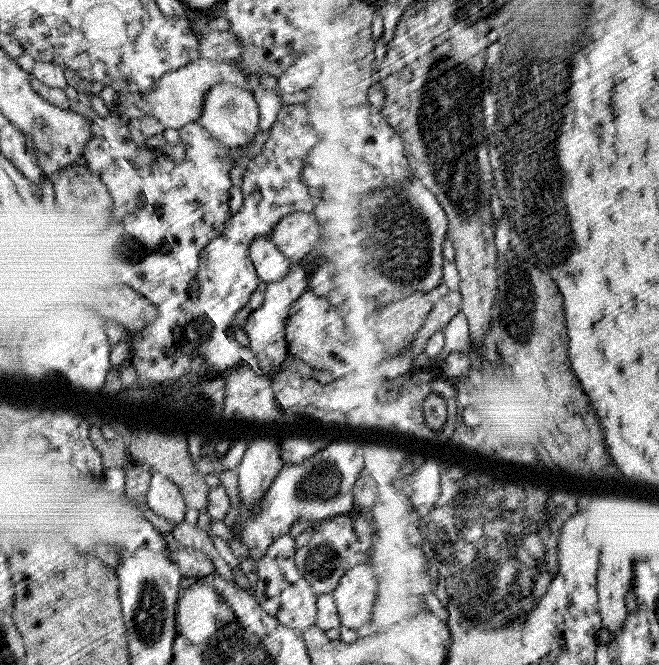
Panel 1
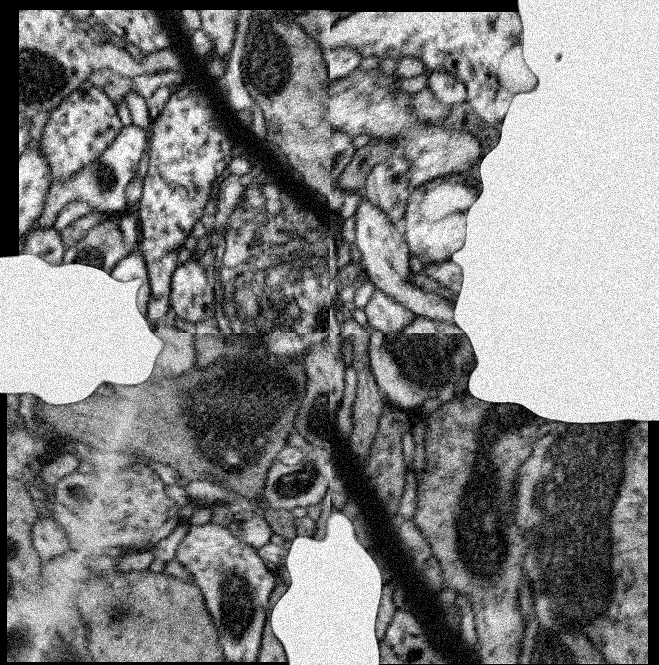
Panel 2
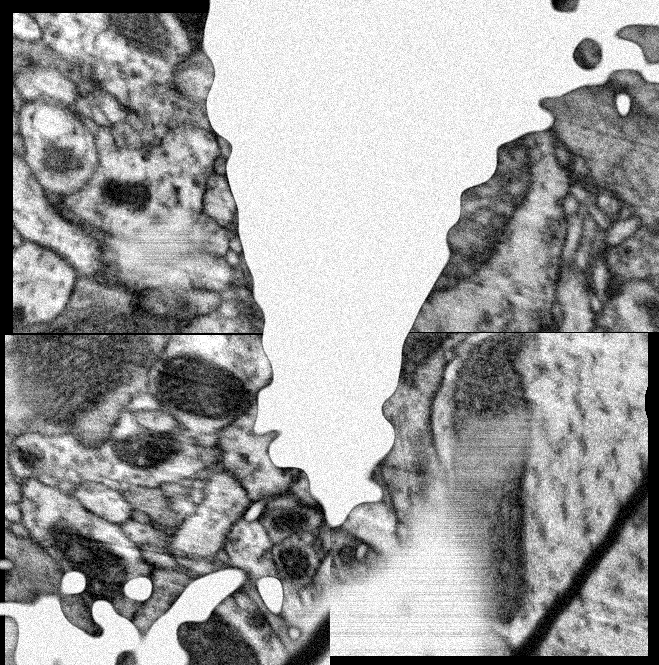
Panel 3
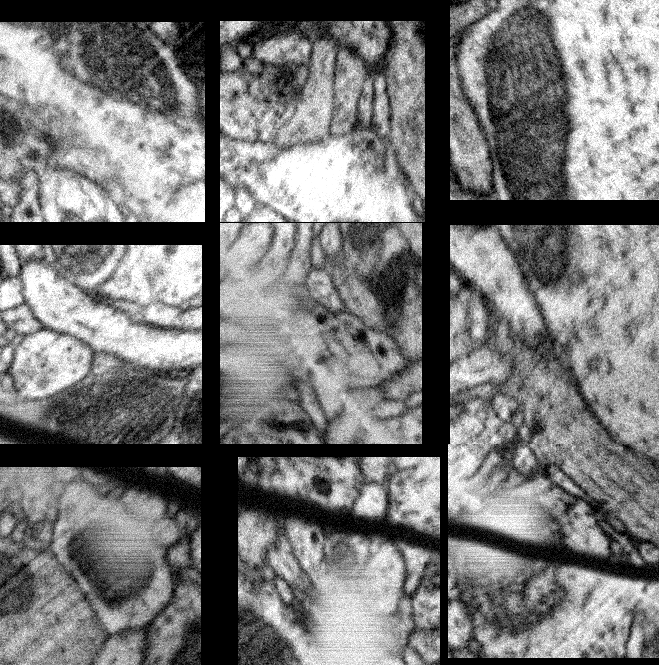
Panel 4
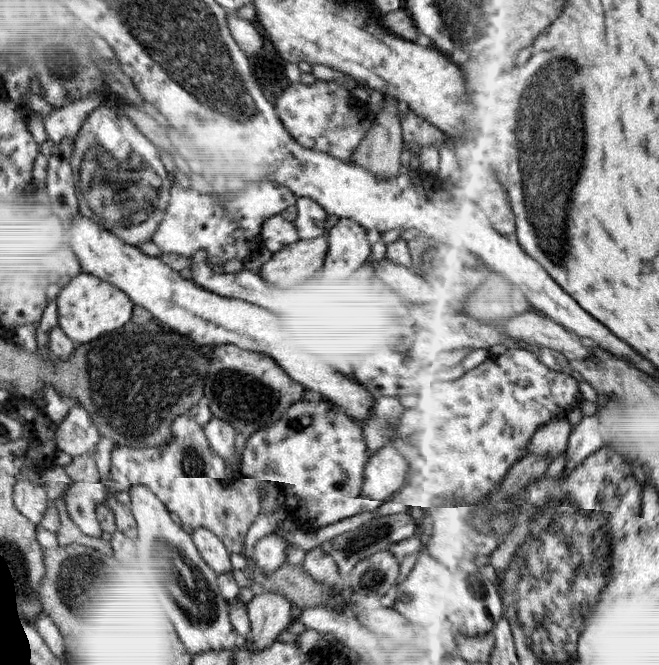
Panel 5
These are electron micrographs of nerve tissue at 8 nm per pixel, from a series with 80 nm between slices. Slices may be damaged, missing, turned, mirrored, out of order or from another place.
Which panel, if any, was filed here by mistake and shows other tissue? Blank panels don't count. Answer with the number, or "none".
none

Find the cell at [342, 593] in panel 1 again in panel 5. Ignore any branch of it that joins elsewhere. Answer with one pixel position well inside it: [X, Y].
[423, 598]

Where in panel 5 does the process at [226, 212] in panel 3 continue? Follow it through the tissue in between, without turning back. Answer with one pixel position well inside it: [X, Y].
[279, 234]

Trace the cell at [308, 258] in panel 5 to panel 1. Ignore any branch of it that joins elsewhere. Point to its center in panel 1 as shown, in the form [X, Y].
[297, 235]

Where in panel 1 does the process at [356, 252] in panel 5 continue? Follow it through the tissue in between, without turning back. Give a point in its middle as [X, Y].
[266, 325]

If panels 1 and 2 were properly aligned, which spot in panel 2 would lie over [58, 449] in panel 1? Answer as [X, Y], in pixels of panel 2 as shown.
[133, 506]

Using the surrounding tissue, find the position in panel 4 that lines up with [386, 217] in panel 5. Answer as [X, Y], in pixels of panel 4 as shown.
[323, 207]

